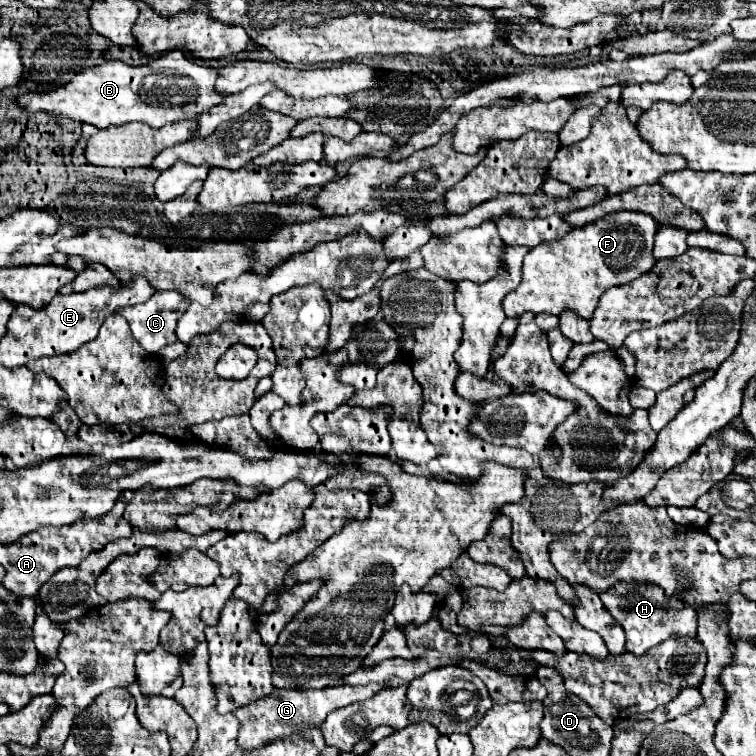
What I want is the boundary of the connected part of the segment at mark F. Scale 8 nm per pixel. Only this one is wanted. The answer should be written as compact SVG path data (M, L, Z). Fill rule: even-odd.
M632 212L630 218L612 214L572 230L560 240L538 244L524 258L520 286L504 298L506 316L518 318L524 312L560 314L564 308L570 308L582 318L592 318L600 296L608 288L628 284L656 264L652 256L656 228L656 220L648 214ZM616 220L628 222L620 224Z

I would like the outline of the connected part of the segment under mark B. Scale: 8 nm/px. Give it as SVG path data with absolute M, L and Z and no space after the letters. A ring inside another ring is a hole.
M106 62L102 66L84 68L80 74L76 74L68 84L62 84L60 88L54 88L44 94L24 94L18 98L20 106L26 108L30 114L44 110L48 114L54 114L58 118L66 116L76 122L94 124L98 128L108 126L120 126L126 122L146 122L150 126L162 126L172 120L172 108L152 108L140 98L140 86L144 78L142 66L128 66L124 62ZM160 118L160 120L158 120ZM156 120L156 122L154 122Z

